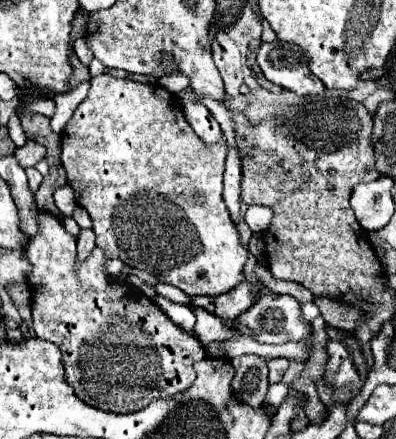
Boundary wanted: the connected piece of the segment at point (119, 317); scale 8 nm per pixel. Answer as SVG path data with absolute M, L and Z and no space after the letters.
M38 211L36 221L40 233L30 237L28 247L24 249L32 265L28 289L32 295L34 331L40 339L52 341L60 347L66 381L74 393L92 407L114 413L132 413L144 409L152 399L172 397L186 391L196 379L192 365L206 357L202 343L194 335L184 333L178 325L174 325L168 315L134 285L128 281L118 281L116 285L104 267L108 257L100 247L96 247L96 253L78 263L76 237L62 227L62 221L46 211Z

